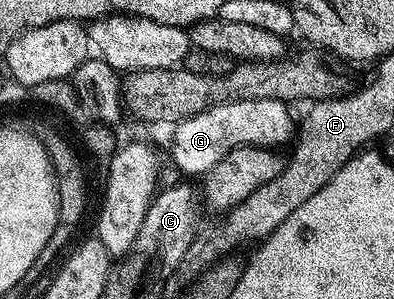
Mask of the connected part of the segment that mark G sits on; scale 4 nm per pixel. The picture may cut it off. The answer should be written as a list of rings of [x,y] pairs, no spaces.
[[[230,100],[227,104],[215,104],[204,112],[186,117],[171,129],[172,132],[172,160],[185,172],[185,177],[203,177],[212,171],[213,166],[222,162],[226,154],[235,148],[243,148],[245,144],[254,144],[258,148],[272,148],[284,144],[294,136],[294,124],[292,128],[292,116],[288,113],[289,105],[283,100]]]

